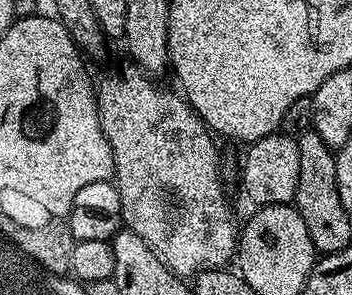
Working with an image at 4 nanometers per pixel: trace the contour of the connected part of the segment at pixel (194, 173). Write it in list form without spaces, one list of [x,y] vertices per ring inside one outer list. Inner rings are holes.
[[[130,67],[109,73],[97,84],[99,121],[113,150],[113,183],[119,190],[124,225],[140,236],[158,254],[166,268],[180,278],[194,277],[206,268],[230,265],[237,252],[240,229],[237,224],[235,228],[235,212],[227,205],[223,184],[219,181],[216,137],[182,95],[174,96],[169,89],[158,88],[148,73]]]

